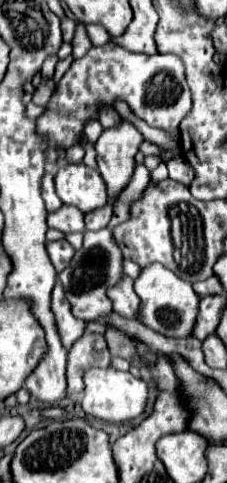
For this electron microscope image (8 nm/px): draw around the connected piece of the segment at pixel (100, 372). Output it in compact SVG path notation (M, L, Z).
M91 368L85 372L85 390L81 406L87 414L103 422L129 422L139 418L147 406L147 384L135 378L131 372L119 372L115 368Z

